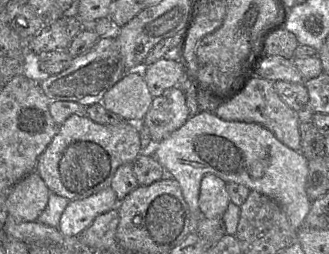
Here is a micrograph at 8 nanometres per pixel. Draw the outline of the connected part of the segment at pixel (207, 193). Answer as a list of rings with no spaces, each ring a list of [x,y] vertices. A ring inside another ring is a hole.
[[[213,174],[203,177],[200,184],[199,209],[203,217],[222,218],[230,203],[226,183]]]

